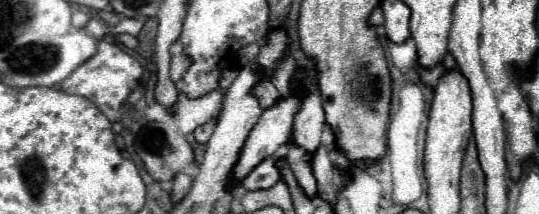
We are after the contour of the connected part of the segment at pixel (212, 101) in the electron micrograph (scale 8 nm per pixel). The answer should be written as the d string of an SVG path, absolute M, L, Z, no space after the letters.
M211 91L201 99L187 99L185 95L179 95L179 101L175 103L175 113L169 113L173 123L181 133L193 133L195 127L207 123L209 119L217 117L223 105L223 93Z

